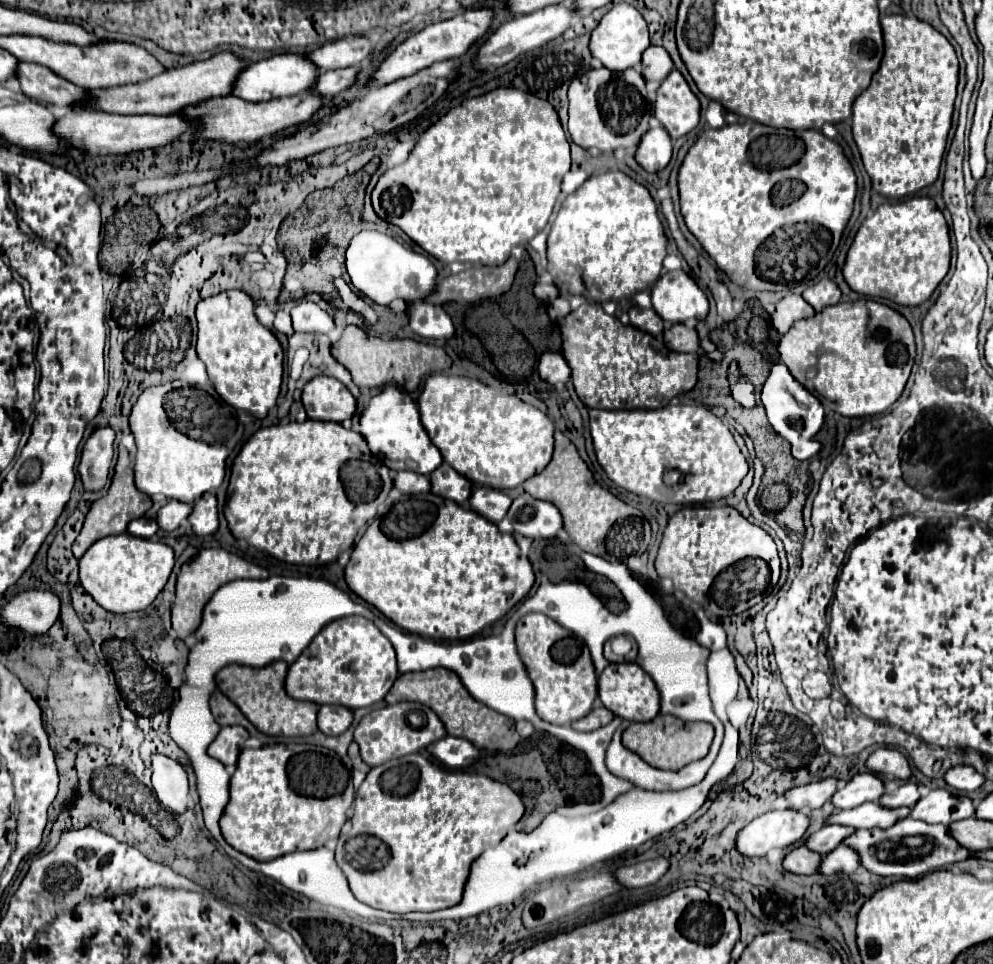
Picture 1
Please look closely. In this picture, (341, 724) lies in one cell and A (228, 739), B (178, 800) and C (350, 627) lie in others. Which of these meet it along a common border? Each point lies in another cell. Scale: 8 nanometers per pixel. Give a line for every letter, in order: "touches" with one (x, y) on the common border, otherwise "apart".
A: apart
B: apart
C: touches (338, 705)

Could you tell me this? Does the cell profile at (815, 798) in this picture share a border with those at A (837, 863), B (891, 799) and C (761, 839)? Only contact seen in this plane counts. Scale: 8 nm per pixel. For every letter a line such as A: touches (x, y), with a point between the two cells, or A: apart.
A: apart
B: apart
C: touches (795, 810)

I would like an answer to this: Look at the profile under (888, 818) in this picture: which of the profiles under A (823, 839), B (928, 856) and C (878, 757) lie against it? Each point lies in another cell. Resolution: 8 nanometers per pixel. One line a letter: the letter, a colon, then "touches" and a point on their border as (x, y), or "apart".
A: touches (841, 825)
B: touches (880, 826)
C: apart

